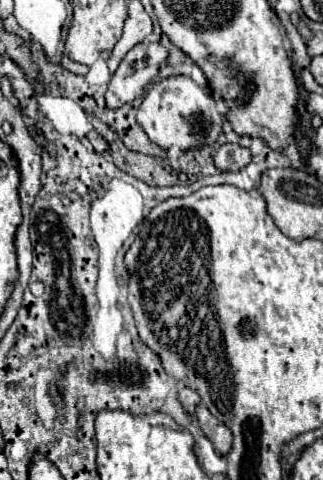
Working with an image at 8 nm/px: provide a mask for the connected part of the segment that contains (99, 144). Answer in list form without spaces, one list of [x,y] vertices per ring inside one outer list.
[[[91,131],[91,133],[87,135],[87,139],[89,139],[89,143],[93,145],[93,149],[95,149],[97,153],[105,153],[105,151],[109,151],[107,141],[105,141],[97,131]]]

